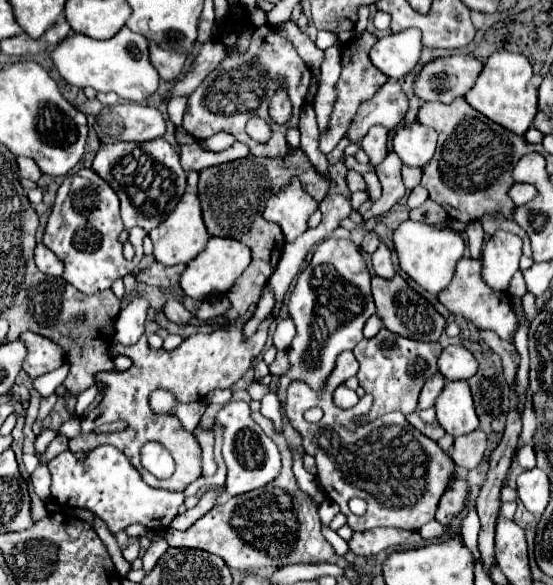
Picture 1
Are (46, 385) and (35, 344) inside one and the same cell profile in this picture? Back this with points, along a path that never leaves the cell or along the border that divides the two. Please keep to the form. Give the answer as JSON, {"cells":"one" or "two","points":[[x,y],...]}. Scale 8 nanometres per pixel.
{"cells":"two","points":[[32,377],[43,376],[48,372],[53,372],[54,370],[60,368],[60,366],[63,365],[64,361]]}

